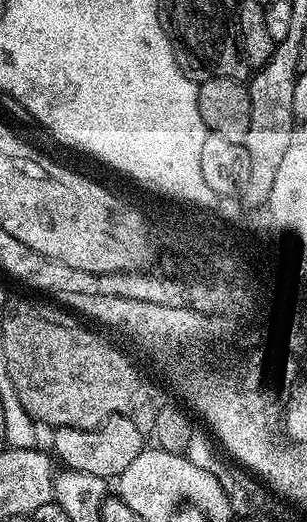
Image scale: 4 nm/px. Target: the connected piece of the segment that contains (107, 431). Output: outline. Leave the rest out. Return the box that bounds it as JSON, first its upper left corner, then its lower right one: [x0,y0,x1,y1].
[51,414,146,481]

